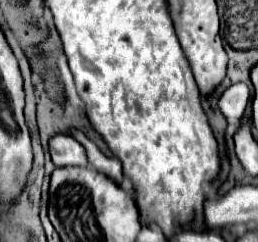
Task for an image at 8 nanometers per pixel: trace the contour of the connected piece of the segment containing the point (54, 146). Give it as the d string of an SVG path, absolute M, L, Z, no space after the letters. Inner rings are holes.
M54 136L50 140L50 154L52 154L52 162L56 168L64 168L64 166L88 166L88 156L86 156L86 148L74 140L72 136Z

